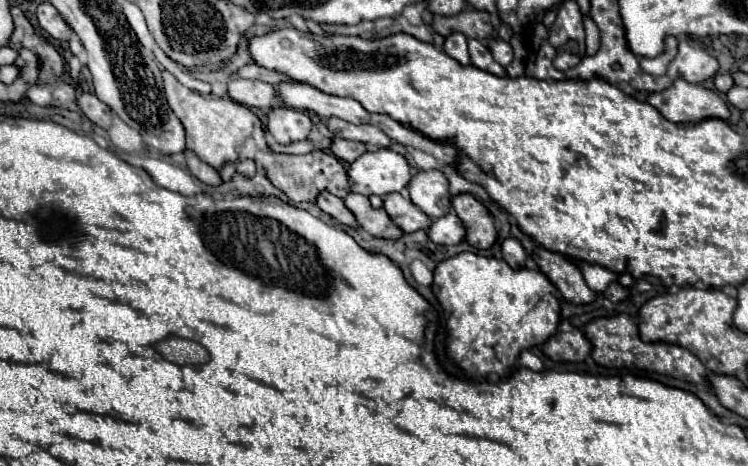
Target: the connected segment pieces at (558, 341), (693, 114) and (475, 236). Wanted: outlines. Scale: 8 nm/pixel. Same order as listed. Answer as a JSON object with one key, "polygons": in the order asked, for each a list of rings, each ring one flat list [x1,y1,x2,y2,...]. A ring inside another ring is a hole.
{"polygons":[[[559,332,543,346,543,354,555,362,583,362,591,352,591,342,579,332]],[[675,80,671,88,649,94,647,102,655,106,671,122,701,122,707,118,729,120,731,110,723,96,701,86]],[[459,194,453,198,455,214,467,226,467,242,479,250,487,250,497,240,495,218,491,212,471,194]]]}

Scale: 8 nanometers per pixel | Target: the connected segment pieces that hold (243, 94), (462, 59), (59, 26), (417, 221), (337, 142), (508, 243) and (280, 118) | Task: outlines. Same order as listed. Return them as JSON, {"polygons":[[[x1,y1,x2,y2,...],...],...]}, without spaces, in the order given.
{"polygons":[[[233,78,229,82,229,96,231,100,243,104,243,106,253,106,253,108,271,108,275,106,277,94,275,86,259,80,245,80,245,78]],[[455,32,455,34,447,36,443,50,445,50,451,58,455,58,459,64,463,64,463,66,471,64,471,60,469,60,469,52,467,52,467,38,465,38,463,34]],[[49,2,39,4,37,8,37,18,39,18,39,26,49,32,55,40,69,40,73,30,71,26,63,20,63,16,57,12,57,8]],[[387,194,385,198,385,212,403,232,417,232,431,226,431,218,423,214,411,200,401,198,401,194]],[[333,138,333,148,331,152,343,160,343,162,355,162,355,158,359,158,361,154,367,152,367,146,363,142,351,142,351,140,343,140,343,138]],[[507,238,501,246,501,252,503,252,503,258,505,262,513,268,513,270,519,270,525,266,525,248,521,246,521,242,517,238]],[[275,106,269,110,267,130,279,144,307,140,311,128,313,128,311,118,299,110,285,108,285,106]]]}

